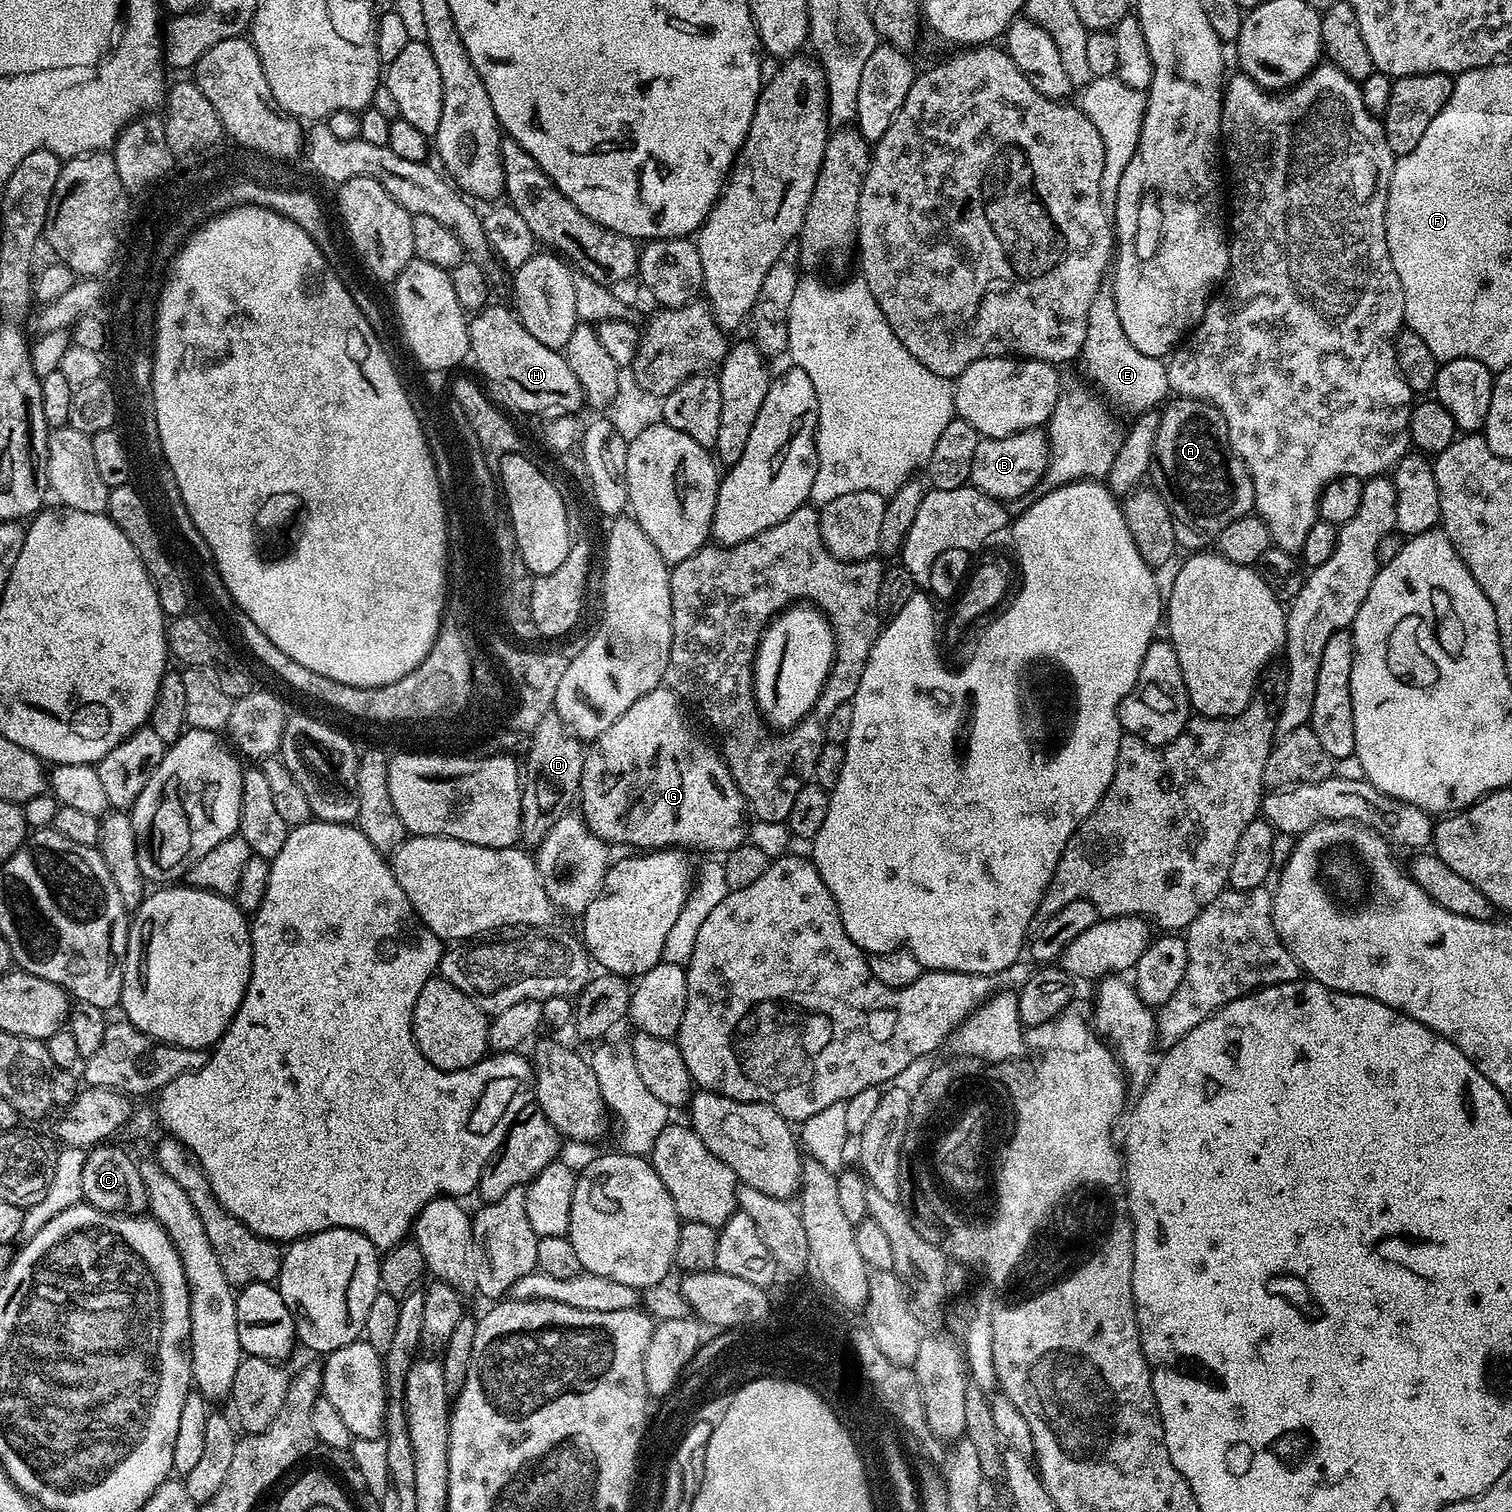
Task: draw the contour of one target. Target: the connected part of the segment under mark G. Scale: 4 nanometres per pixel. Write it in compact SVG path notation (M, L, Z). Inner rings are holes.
M659 686L648 692L636 702L598 740L595 741L596 749L587 753L584 762L584 782L582 785L582 815L588 823L588 828L600 840L609 846L615 844L629 844L632 850L689 850L688 848L705 848L708 852L720 852L727 854L737 848L746 840L746 823L744 824L744 812L746 816L746 801L736 780L732 777L732 771L724 761L723 755L715 747L711 748L698 733L692 729L688 716L684 713L685 705L679 696L675 696L666 686Z

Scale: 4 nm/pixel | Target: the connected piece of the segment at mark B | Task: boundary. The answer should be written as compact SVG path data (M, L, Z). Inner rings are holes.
M1027 428L1025 432L1006 438L981 438L978 450L974 450L971 487L1001 502L1016 500L1035 489L1038 481L1044 477L1049 459L1050 441L1040 428Z

